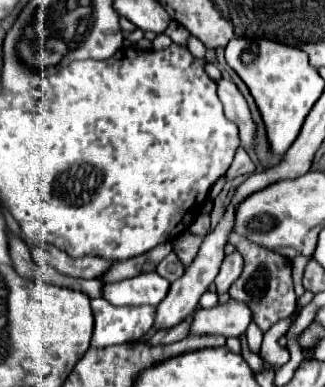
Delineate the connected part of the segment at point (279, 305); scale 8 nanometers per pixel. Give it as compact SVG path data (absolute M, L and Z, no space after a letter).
M230 235L230 243L236 245L236 249L244 255L244 271L242 275L232 283L230 297L236 300L246 301L252 311L252 321L260 325L260 329L266 332L280 319L286 319L296 309L296 293L292 283L292 263L284 259L282 255L258 247L256 243L250 243L250 239L242 239L240 235Z

